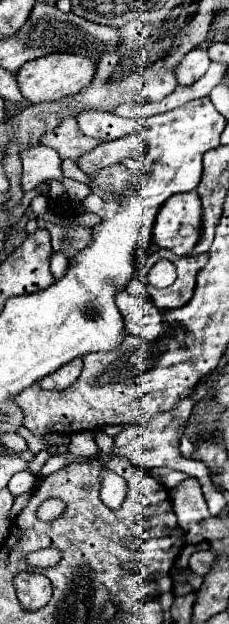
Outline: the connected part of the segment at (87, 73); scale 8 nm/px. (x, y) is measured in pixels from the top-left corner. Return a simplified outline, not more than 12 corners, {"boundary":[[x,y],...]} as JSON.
{"boundary":[[53,52],[17,72],[31,104],[89,86],[97,60]]}

